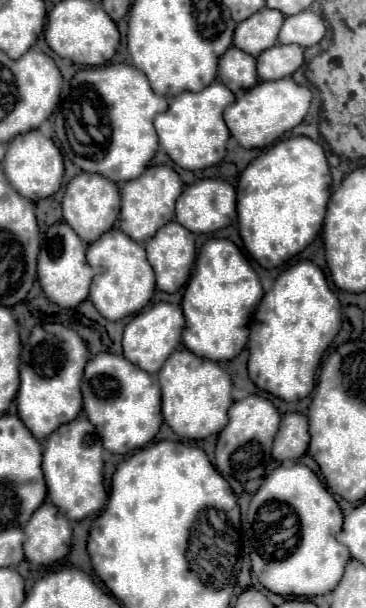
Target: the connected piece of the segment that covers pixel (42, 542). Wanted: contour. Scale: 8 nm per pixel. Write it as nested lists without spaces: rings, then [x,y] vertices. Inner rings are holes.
[[[44,502],[34,512],[24,526],[24,532],[24,554],[32,564],[52,564],[70,552],[70,522],[50,502]]]

